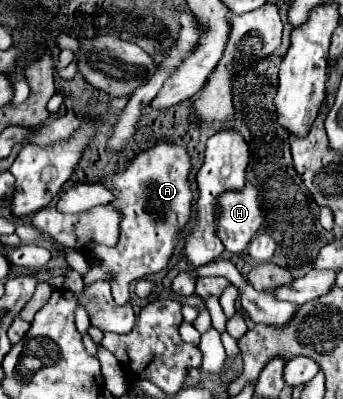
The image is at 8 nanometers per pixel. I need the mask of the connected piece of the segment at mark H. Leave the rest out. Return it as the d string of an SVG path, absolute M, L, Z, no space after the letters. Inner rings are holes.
M247 183L241 191L223 193L217 201L217 209L219 239L227 251L241 253L263 223L259 189Z

